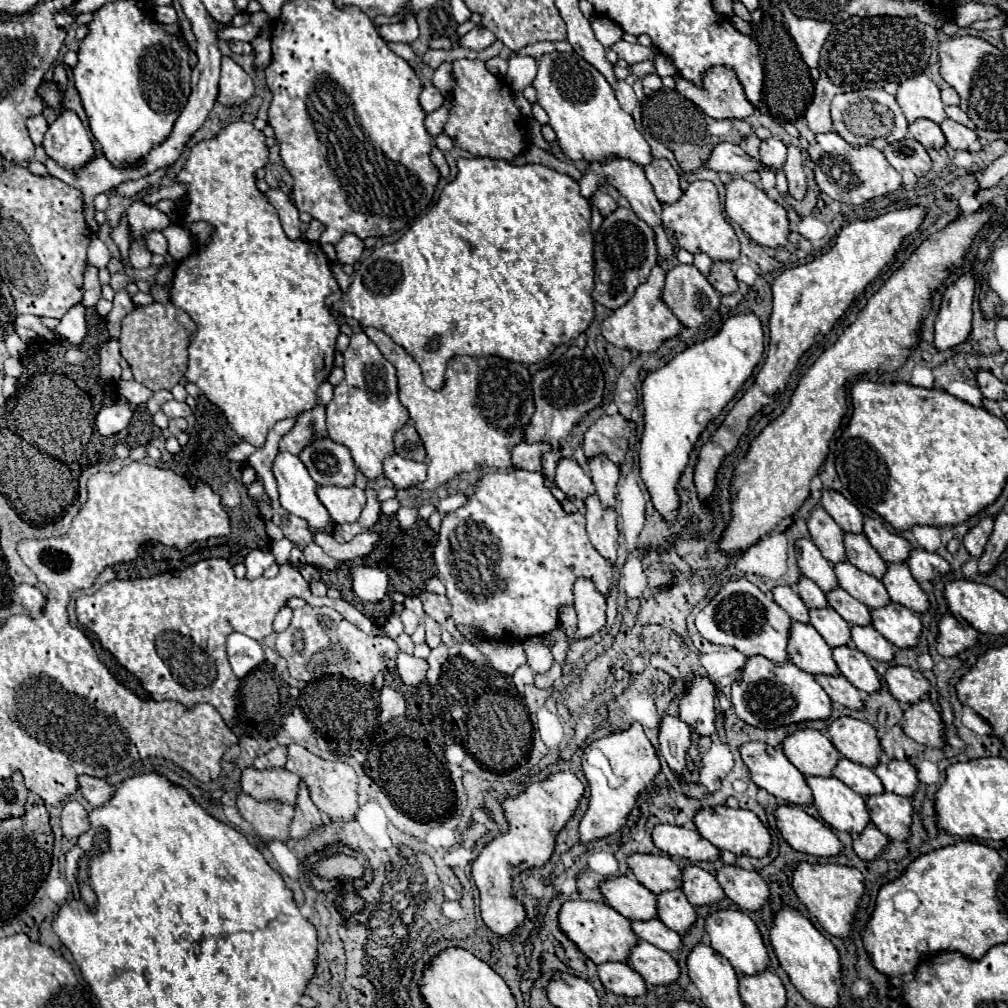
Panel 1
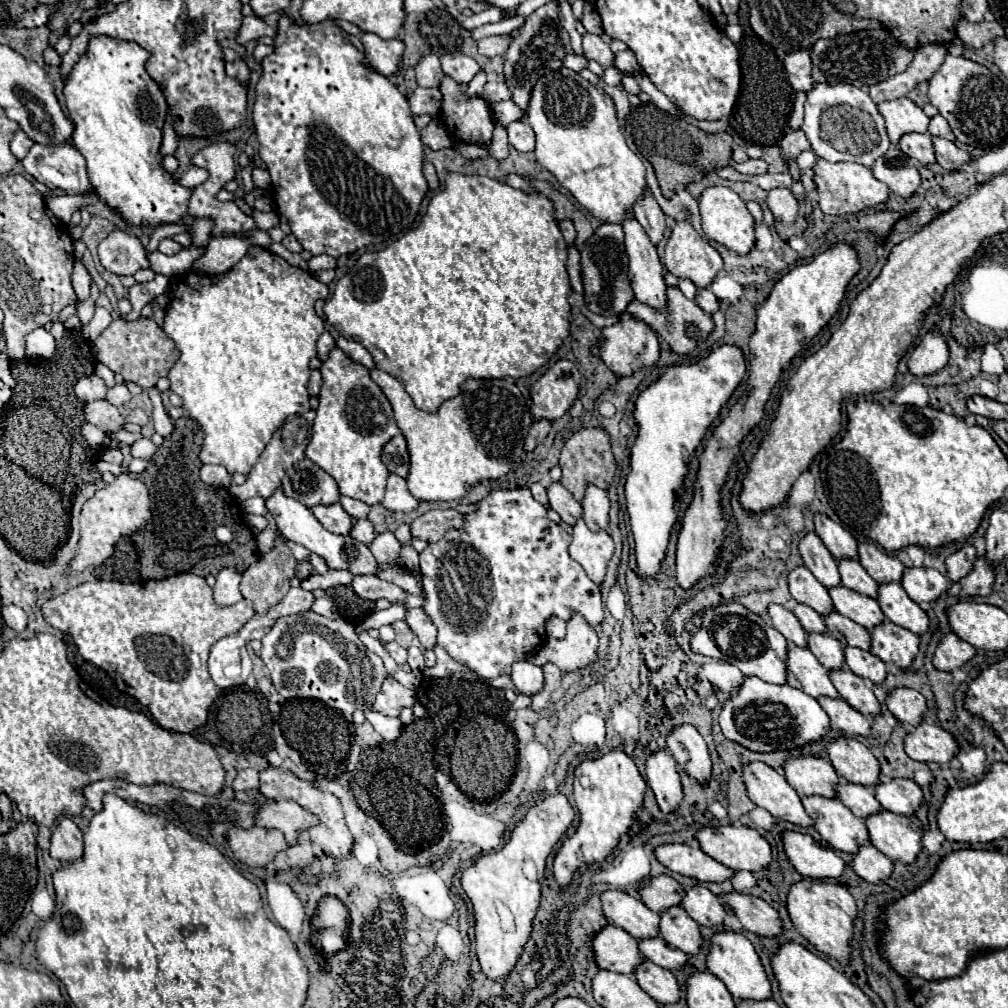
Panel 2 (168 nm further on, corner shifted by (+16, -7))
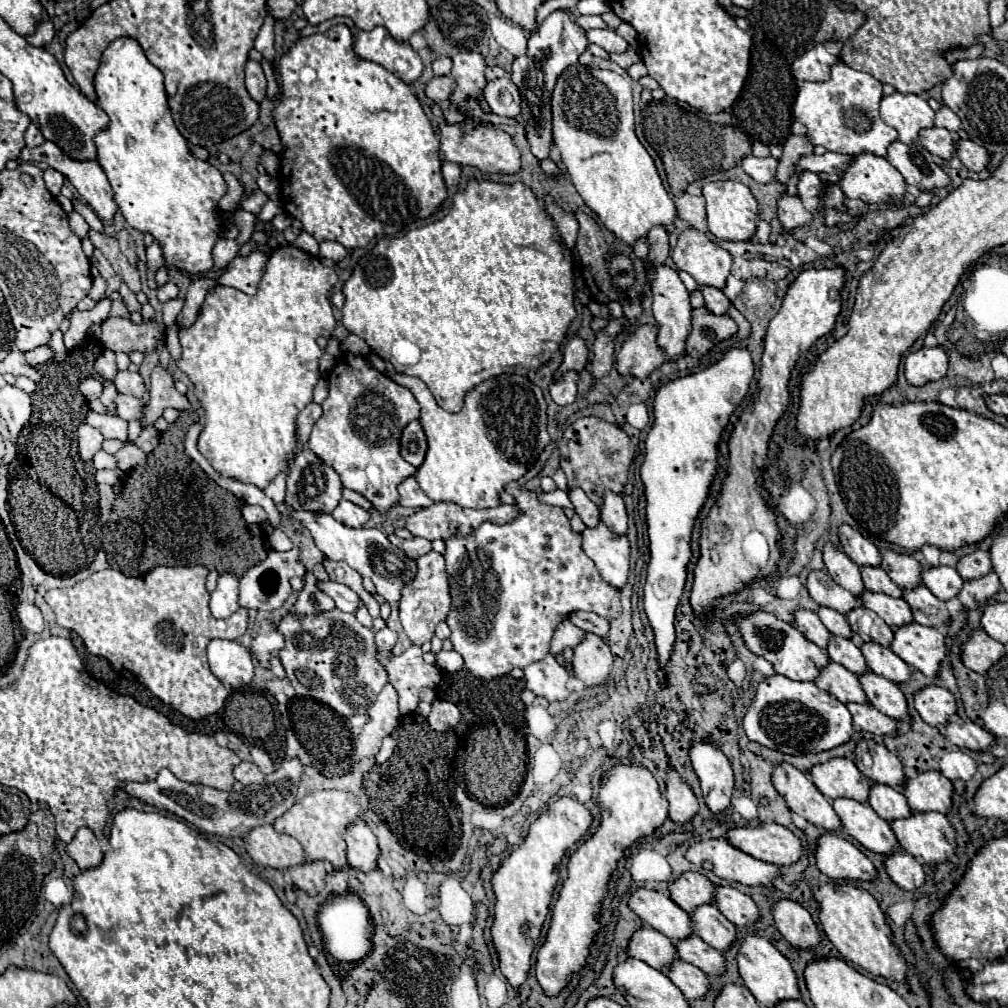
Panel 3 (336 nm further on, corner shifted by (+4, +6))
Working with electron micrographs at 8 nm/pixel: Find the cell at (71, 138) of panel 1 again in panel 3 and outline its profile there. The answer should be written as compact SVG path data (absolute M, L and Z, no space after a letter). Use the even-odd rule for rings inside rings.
M44 141L40 147L34 147L34 149L24 147L22 153L20 153L20 157L22 157L24 161L34 161L34 163L44 161L44 163L48 163L50 167L54 167L56 171L60 171L60 173L76 187L76 191L82 195L82 199L88 201L88 205L98 213L98 217L100 217L102 221L108 221L108 223L112 221L114 213L118 211L118 205L116 205L114 199L112 199L112 187L110 187L110 183L108 183L108 179L106 179L102 167L98 165L98 161L94 161L94 159L90 159L90 161L88 161L88 159L86 159L86 161L72 159L68 153L60 151L60 147L56 147L56 143L52 143L52 141Z

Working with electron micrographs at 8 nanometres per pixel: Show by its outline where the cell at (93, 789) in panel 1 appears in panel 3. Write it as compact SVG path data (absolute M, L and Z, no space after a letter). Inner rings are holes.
M286 759L264 783L258 785L248 785L242 791L216 791L206 785L196 785L196 783L184 783L172 775L172 771L162 769L158 773L156 781L128 781L120 789L128 793L130 797L138 797L158 809L176 813L178 817L186 819L188 823L196 825L198 829L210 833L210 835L220 835L220 837L246 837L254 827L274 823L276 817L284 815L296 801L296 789L300 781L302 765L298 759Z

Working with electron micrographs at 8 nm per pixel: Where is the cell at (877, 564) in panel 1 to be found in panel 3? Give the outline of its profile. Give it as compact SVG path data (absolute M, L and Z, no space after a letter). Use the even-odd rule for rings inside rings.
M862 567L860 573L862 573L862 581L866 589L876 591L876 593L886 593L892 597L902 595L902 589L896 583L892 583L892 579L882 567Z

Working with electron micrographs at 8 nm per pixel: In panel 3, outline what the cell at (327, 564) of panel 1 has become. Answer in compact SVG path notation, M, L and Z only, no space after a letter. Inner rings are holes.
M430 551L416 561L418 571L412 579L412 583L404 585L402 597L400 597L400 621L406 631L406 635L412 639L414 645L422 645L434 637L434 629L440 621L446 619L450 611L450 591L448 591L448 579L444 569L444 557L436 551Z

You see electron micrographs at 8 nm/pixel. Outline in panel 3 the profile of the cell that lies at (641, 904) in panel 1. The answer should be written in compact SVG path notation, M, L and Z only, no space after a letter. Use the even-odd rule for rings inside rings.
M640 887L632 893L628 905L644 923L670 939L686 939L692 935L690 915L660 891Z

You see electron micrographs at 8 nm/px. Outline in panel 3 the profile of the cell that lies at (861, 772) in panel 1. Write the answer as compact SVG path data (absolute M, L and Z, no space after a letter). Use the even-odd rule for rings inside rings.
M872 783L870 795L868 795L868 805L886 821L912 815L912 809L908 807L904 795L896 787L890 787L890 785Z

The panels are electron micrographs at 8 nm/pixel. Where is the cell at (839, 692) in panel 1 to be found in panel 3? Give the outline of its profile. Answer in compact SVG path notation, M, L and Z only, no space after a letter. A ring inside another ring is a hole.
M848 703L846 707L852 713L854 725L860 731L868 731L874 735L888 735L888 733L896 731L896 721L890 719L888 715L880 713L870 703Z

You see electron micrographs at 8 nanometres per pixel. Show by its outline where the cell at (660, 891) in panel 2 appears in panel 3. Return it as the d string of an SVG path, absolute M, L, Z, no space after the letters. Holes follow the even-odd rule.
M694 871L682 873L676 881L668 885L670 899L680 905L686 913L692 913L698 905L712 903L714 899L714 885L702 875Z

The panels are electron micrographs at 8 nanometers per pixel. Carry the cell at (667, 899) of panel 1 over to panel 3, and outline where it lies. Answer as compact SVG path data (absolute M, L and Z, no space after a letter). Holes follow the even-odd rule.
M700 905L690 913L692 933L706 941L710 947L724 951L736 937L736 927L714 905Z

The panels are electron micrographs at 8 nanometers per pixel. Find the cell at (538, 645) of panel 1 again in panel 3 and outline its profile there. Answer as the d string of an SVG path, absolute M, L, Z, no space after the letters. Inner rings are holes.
M546 655L544 659L524 667L524 679L526 687L538 697L546 697L548 701L560 701L568 697L568 673L552 655Z

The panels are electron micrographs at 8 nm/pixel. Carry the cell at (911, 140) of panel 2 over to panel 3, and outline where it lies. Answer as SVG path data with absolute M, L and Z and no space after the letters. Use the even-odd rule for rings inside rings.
M928 127L920 131L918 141L932 153L942 159L950 159L954 155L954 135L950 131L944 131L942 127Z

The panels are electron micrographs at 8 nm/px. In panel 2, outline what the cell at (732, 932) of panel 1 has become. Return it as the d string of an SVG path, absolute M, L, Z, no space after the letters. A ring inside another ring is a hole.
M736 932L714 934L710 954L708 954L708 970L718 980L724 982L724 986L736 1000L768 1000L768 998L772 998L770 980L764 972L760 956L754 950L752 942L744 934L736 934Z

